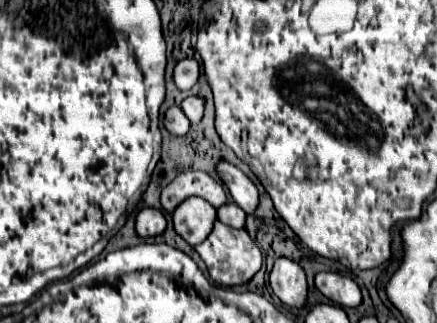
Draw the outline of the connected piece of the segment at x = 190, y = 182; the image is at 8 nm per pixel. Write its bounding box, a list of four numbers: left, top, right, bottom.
[160,171,226,213]

